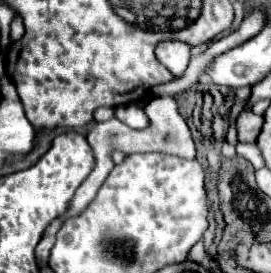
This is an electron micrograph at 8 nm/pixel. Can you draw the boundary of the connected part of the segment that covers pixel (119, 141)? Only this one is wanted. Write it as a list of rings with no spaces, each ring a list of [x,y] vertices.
[[[162,96],[166,100],[160,100],[160,98],[152,98],[146,106],[144,106],[144,112],[146,116],[150,118],[150,126],[146,130],[134,130],[130,126],[126,126],[124,122],[112,118],[108,122],[96,122],[88,128],[88,142],[90,146],[94,148],[94,156],[96,156],[96,168],[94,172],[82,182],[82,186],[78,188],[78,192],[74,194],[74,200],[70,202],[70,212],[66,212],[66,216],[58,216],[58,220],[54,224],[50,224],[50,228],[46,228],[44,236],[50,236],[50,234],[56,234],[60,230],[60,226],[64,224],[64,220],[68,220],[70,216],[78,216],[82,210],[86,210],[86,206],[94,200],[96,192],[100,190],[100,186],[104,184],[104,180],[108,178],[108,174],[112,172],[114,168],[114,162],[110,162],[110,152],[122,152],[126,156],[134,154],[134,152],[162,152],[162,154],[174,154],[174,156],[180,156],[180,158],[194,158],[196,156],[196,150],[194,150],[194,142],[192,142],[192,136],[190,136],[190,130],[184,122],[184,118],[180,116],[178,112],[178,104],[174,98],[170,96]]]

